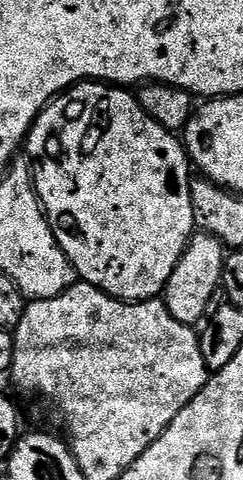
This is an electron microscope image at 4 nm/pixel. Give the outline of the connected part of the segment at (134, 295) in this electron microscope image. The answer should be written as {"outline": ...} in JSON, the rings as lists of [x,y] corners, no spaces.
{"outline":[[[82,82],[74,84],[68,92],[49,101],[41,111],[33,129],[27,137],[28,159],[33,170],[33,187],[37,189],[37,197],[41,199],[41,206],[45,210],[45,217],[53,228],[59,246],[67,254],[73,264],[73,269],[84,283],[95,286],[101,292],[112,296],[114,300],[136,302],[160,297],[165,291],[167,282],[179,262],[179,258],[189,245],[189,237],[194,235],[193,207],[191,206],[191,161],[183,147],[182,141],[172,132],[168,132],[155,118],[151,118],[139,106],[136,95],[121,86],[114,86],[104,82]]]}

